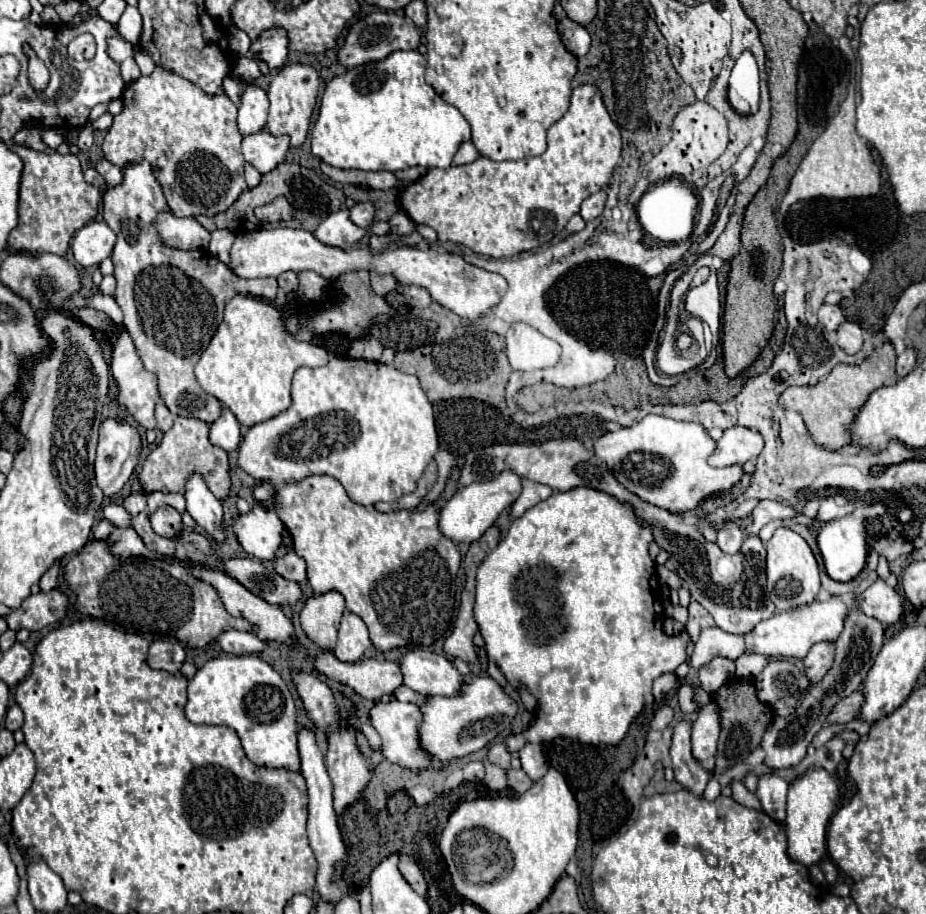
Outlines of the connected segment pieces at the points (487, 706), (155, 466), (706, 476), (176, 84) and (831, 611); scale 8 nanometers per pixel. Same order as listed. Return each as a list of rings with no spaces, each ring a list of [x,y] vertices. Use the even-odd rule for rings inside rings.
[[[476,676],[462,686],[462,694],[454,698],[434,698],[420,708],[422,710],[422,748],[428,750],[434,758],[450,762],[454,758],[472,754],[492,742],[496,734],[506,730],[512,720],[520,714],[520,706],[512,700],[504,688],[490,676]]]
[[[178,416],[174,420],[174,426],[164,434],[162,442],[148,454],[144,460],[142,472],[138,474],[138,480],[146,494],[150,492],[186,492],[186,480],[190,474],[200,474],[210,488],[210,492],[218,500],[226,500],[230,496],[232,480],[230,480],[230,466],[228,456],[222,448],[212,446],[208,440],[210,426],[206,422],[198,422],[196,418],[182,418]]]
[[[656,414],[646,416],[630,428],[608,432],[594,442],[598,458],[610,466],[610,472],[622,482],[622,486],[638,494],[642,500],[670,512],[694,510],[702,500],[720,490],[730,490],[742,478],[742,466],[712,468],[706,462],[714,452],[714,446],[716,442],[696,422],[678,422]],[[662,482],[664,488],[660,488]]]
[[[156,68],[150,76],[140,76],[124,88],[122,104],[124,110],[114,116],[104,138],[102,154],[118,168],[144,160],[150,162],[164,198],[176,216],[216,216],[226,212],[248,188],[240,150],[242,136],[236,126],[238,108],[226,94],[210,98],[192,82]]]
[[[820,596],[812,604],[804,604],[786,612],[774,614],[766,622],[760,622],[746,638],[746,652],[766,654],[774,658],[796,658],[804,660],[808,650],[818,642],[836,642],[838,634],[842,632],[842,624],[848,616],[848,606],[840,596]]]

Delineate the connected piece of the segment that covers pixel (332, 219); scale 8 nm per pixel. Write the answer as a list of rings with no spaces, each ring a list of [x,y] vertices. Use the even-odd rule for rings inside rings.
[[[346,199],[344,208],[340,208],[338,212],[332,212],[314,232],[314,236],[320,240],[320,242],[330,242],[330,246],[354,246],[364,234],[366,230],[356,226],[352,220],[350,220],[350,208],[352,208],[356,202],[351,199]]]

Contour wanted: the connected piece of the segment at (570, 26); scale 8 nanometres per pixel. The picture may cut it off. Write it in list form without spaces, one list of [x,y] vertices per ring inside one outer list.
[[[562,18],[558,22],[558,30],[562,36],[564,46],[574,54],[574,56],[584,56],[590,50],[590,34],[582,24],[576,24],[570,18]]]

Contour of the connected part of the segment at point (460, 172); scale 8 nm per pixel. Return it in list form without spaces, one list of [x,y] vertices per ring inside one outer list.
[[[578,86],[572,90],[568,112],[554,126],[550,126],[548,150],[544,154],[504,162],[494,162],[480,156],[472,164],[432,168],[426,176],[402,192],[402,206],[416,224],[434,228],[438,240],[442,242],[456,242],[468,246],[476,254],[486,254],[492,258],[510,258],[544,246],[556,234],[560,234],[566,222],[580,212],[580,204],[608,184],[620,160],[620,150],[622,134],[612,122],[600,90],[596,86]]]

